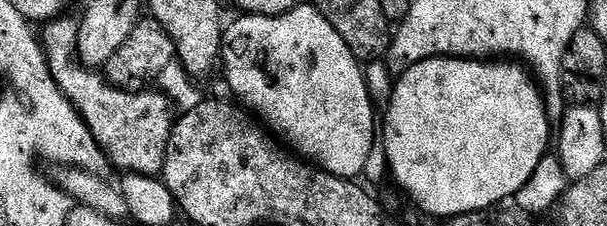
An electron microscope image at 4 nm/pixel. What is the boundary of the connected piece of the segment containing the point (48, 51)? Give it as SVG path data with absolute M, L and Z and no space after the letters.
M66 17L49 21L40 30L42 51L55 85L78 110L113 169L115 166L126 174L161 175L166 145L176 121L169 97L150 88L141 92L121 90L107 82L101 73L83 66L78 61L78 22Z

